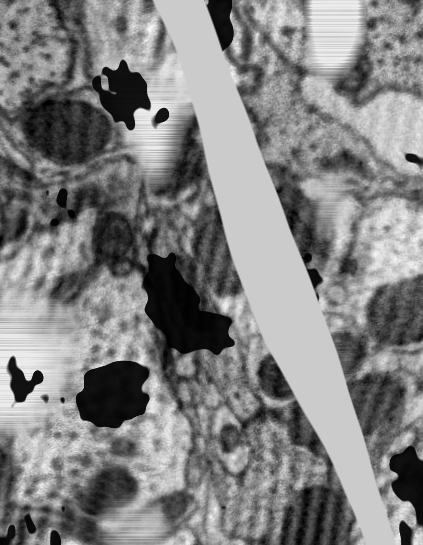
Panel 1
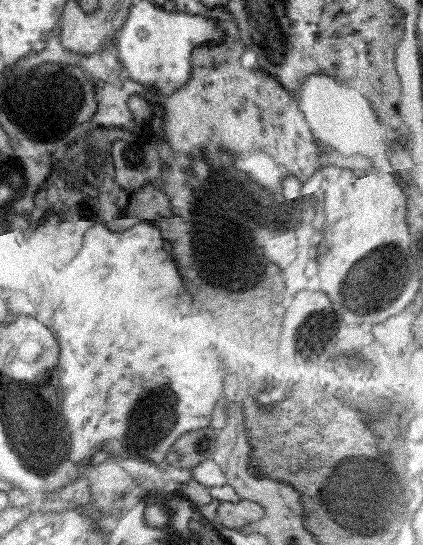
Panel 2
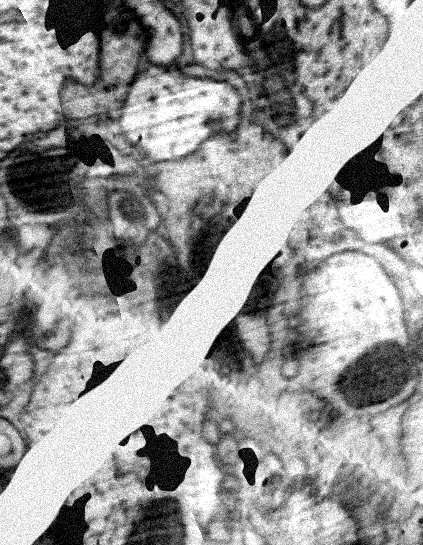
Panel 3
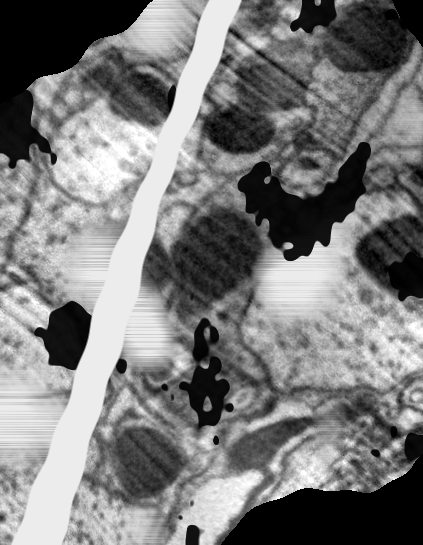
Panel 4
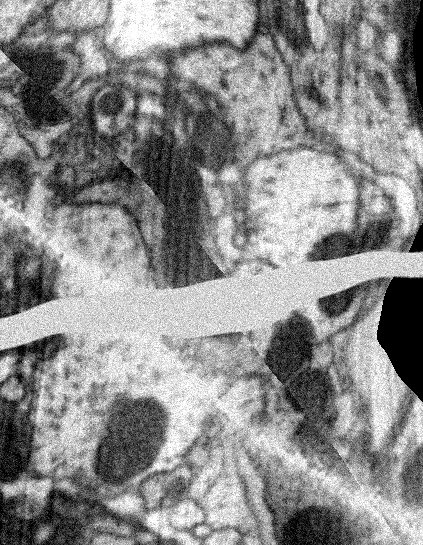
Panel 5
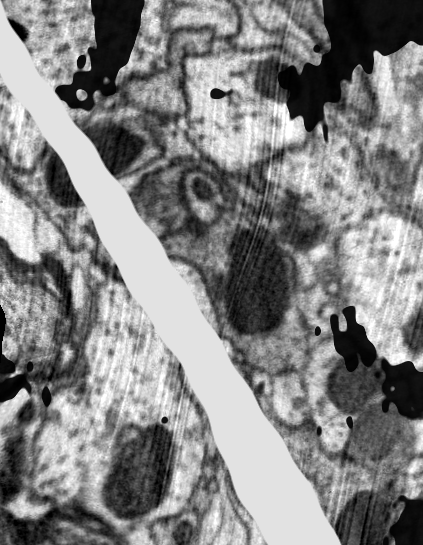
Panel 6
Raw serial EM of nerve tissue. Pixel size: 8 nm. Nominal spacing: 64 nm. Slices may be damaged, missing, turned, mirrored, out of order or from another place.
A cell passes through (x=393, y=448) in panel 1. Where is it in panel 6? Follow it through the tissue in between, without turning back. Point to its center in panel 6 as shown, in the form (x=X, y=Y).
(x=419, y=465)

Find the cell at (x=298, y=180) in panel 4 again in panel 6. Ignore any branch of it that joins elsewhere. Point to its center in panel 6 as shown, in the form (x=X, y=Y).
(x=290, y=404)

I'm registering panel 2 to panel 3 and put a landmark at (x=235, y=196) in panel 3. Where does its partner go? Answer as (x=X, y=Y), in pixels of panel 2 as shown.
(x=246, y=148)

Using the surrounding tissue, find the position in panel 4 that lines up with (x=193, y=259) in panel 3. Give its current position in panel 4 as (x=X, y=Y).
(x=167, y=281)

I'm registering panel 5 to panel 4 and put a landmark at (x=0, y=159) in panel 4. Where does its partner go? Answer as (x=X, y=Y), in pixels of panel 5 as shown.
(x=353, y=111)

